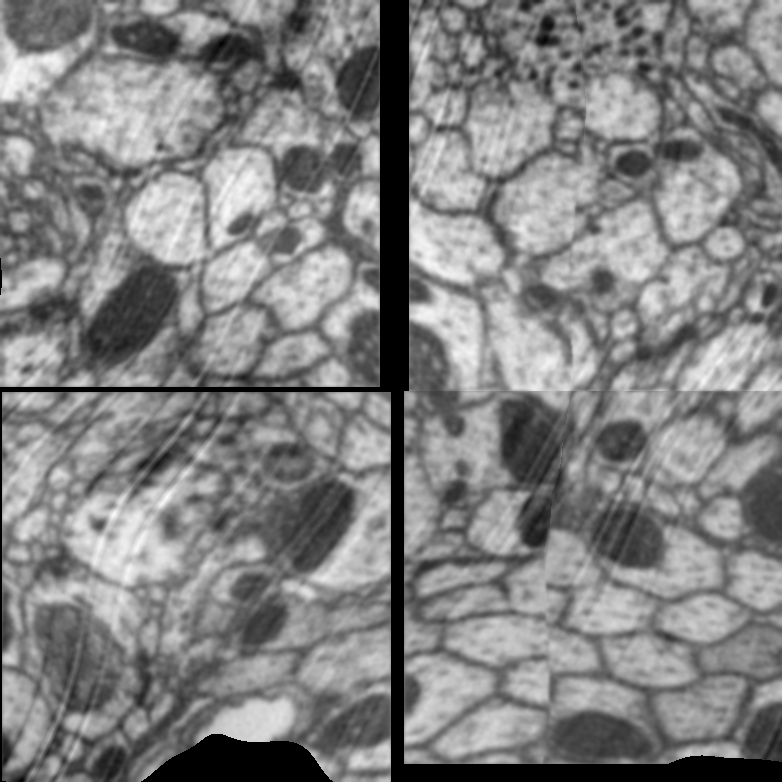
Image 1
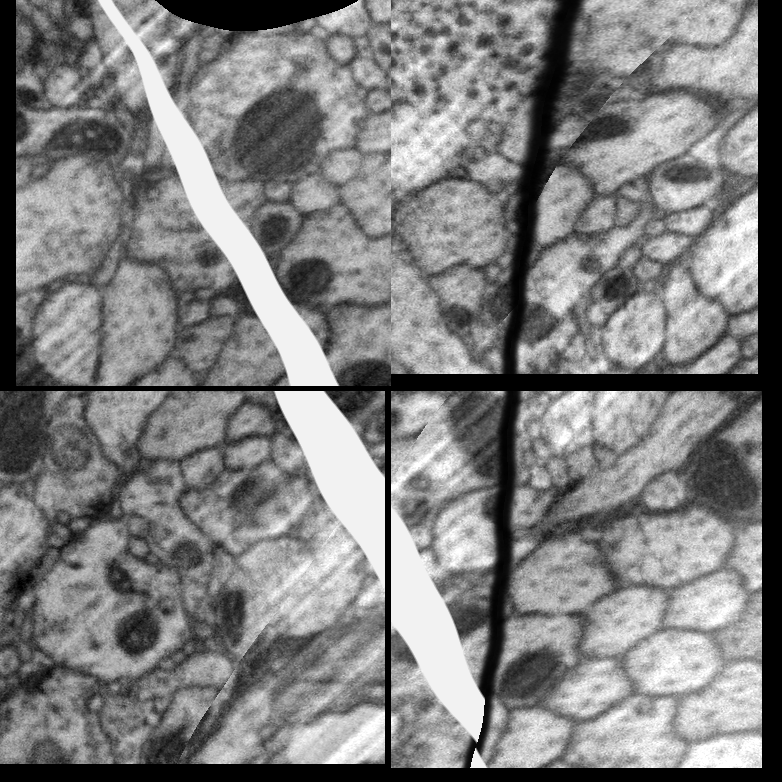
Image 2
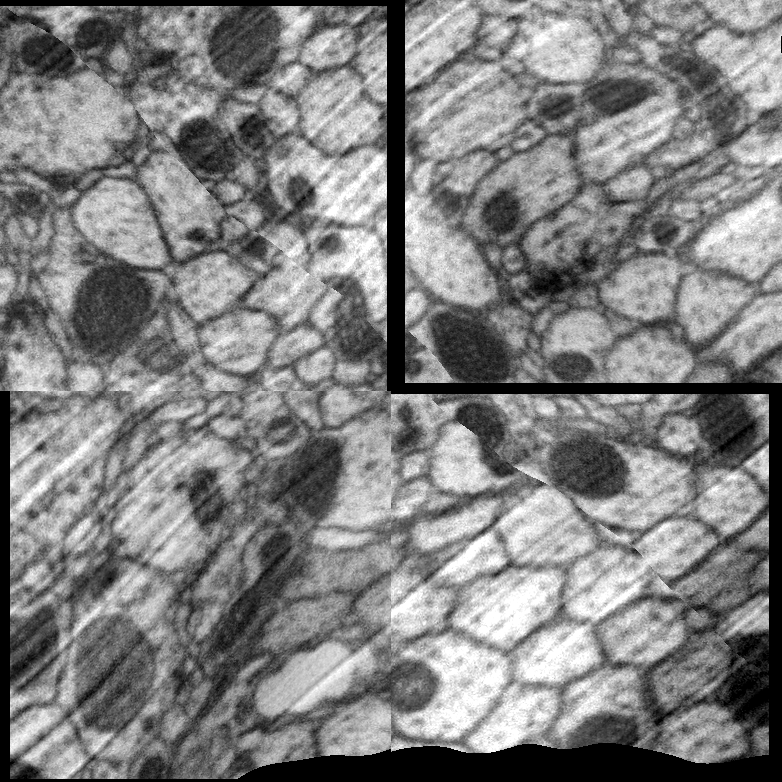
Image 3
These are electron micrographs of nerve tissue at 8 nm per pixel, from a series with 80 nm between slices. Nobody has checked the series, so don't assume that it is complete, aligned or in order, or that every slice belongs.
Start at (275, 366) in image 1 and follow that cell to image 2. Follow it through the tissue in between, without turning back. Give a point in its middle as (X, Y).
(252, 420)

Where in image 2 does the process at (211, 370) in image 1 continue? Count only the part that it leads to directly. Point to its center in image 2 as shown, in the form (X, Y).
(193, 420)

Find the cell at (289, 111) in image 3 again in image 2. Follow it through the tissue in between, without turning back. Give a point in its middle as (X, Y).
(312, 194)

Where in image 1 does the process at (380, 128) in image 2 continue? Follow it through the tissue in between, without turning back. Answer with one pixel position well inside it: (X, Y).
(451, 106)

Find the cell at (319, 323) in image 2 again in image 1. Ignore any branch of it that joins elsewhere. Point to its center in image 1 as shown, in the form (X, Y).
(298, 290)

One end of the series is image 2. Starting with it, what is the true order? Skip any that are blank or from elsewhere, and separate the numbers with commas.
2, 3, 1

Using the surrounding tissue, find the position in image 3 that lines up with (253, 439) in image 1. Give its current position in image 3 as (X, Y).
(256, 415)

